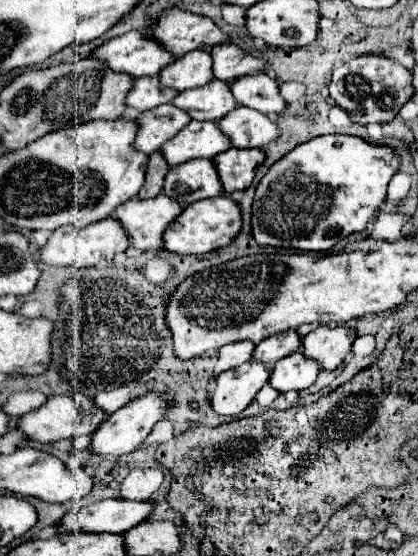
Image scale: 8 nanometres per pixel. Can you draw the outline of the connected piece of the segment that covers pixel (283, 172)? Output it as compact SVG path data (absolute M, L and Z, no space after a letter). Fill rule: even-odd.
M329 134L297 146L271 166L257 186L253 202L253 236L261 246L299 248L309 252L325 252L353 232L363 232L367 222L387 200L387 184L401 166L401 158L391 146L369 144L359 136Z

